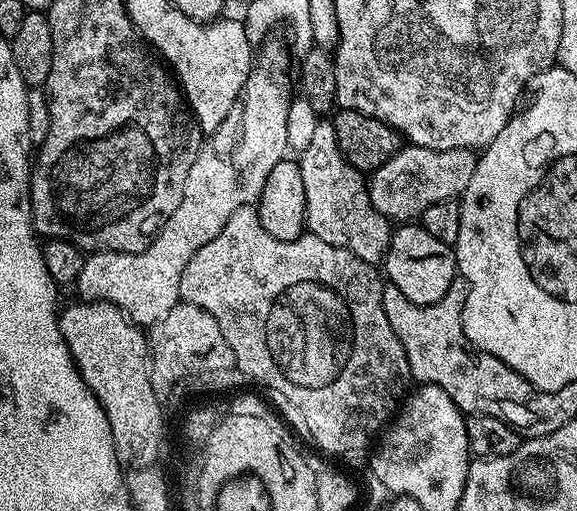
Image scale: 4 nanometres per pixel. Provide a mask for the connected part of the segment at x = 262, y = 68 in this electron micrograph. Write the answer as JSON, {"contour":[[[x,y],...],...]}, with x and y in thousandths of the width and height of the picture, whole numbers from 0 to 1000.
{"contour":[[[459,84],[447,102],[447,123],[437,143],[426,153],[426,168],[419,168],[416,192],[399,207],[399,223],[348,280],[347,299],[336,309],[336,325],[329,325],[329,341],[322,341],[322,364],[315,380],[315,395],[308,395],[308,411],[295,419],[295,427],[277,444],[277,452],[244,493],[163,493],[147,499],[142,536],[132,548],[130,569],[140,571],[144,585],[153,591],[180,587],[185,595],[199,595],[210,603],[222,624],[244,638],[272,634],[303,595],[314,593],[312,554],[315,528],[322,528],[322,513],[366,474],[399,434],[399,419],[406,411],[442,401],[454,380],[454,364],[461,364],[461,348],[482,317],[494,311],[501,295],[496,278],[496,223],[503,202],[499,188],[499,157],[492,151],[492,94],[485,86]]]}

